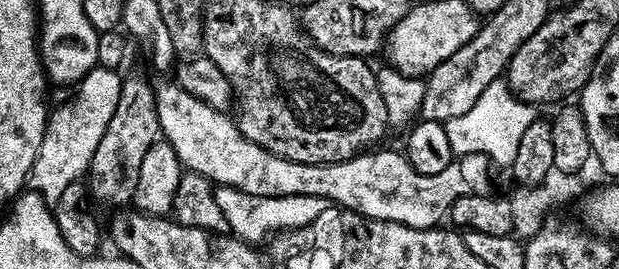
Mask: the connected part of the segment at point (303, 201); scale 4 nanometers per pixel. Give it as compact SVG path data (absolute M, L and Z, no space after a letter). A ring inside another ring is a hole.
M218 186L214 194L223 219L228 222L229 233L251 244L258 244L279 232L299 230L312 224L328 205L326 199L316 196L252 196L231 186Z

